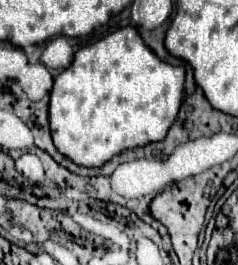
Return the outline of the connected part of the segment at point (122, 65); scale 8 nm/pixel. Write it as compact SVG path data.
M123 27L93 45L81 47L73 63L55 77L49 105L49 123L53 143L59 153L83 167L101 167L113 155L165 139L177 119L183 99L185 69L161 61L141 39L135 27Z

